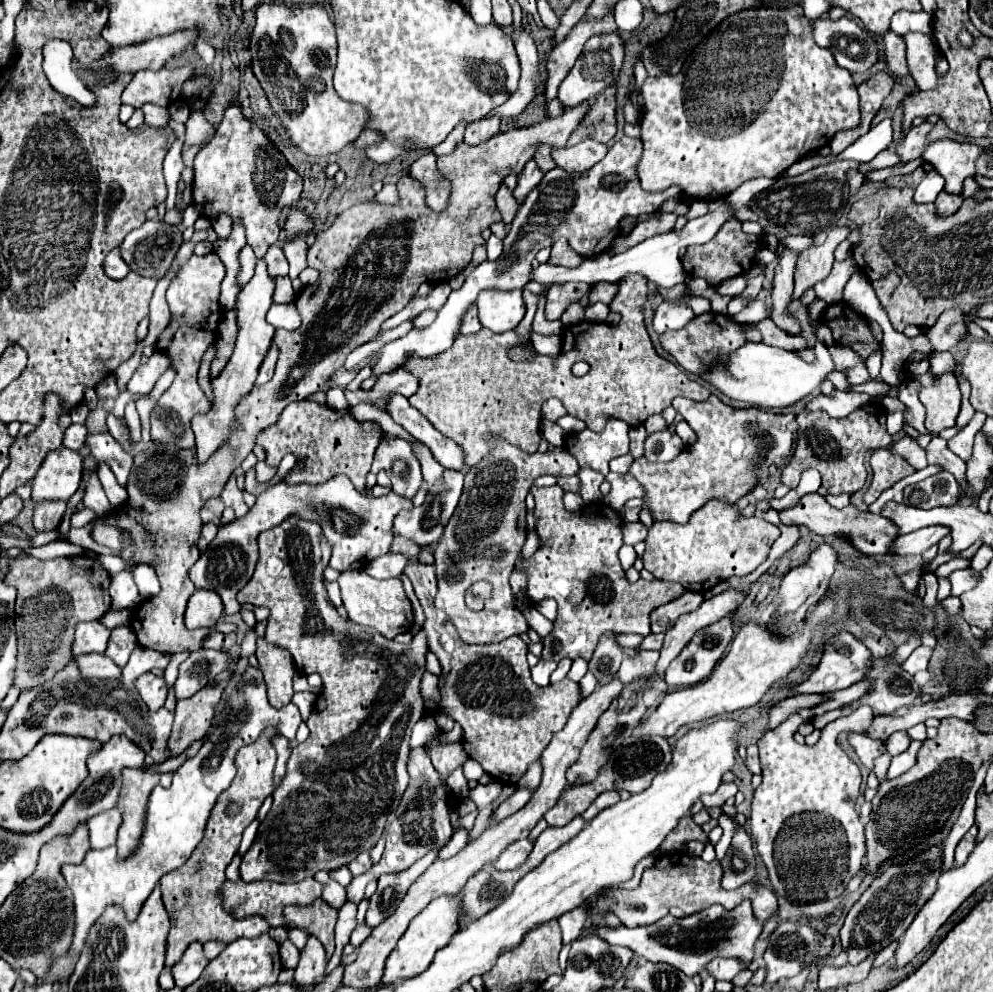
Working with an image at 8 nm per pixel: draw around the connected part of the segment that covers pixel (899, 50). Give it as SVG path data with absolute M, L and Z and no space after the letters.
M886 32L884 40L882 40L882 50L884 50L884 58L886 58L886 66L888 70L898 76L904 78L908 76L908 62L906 62L906 44L902 40L902 36L894 34L894 32Z

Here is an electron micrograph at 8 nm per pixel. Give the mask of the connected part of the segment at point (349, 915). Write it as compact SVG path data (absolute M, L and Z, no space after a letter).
M346 901L338 912L338 920L335 926L334 938L335 938L335 950L328 961L328 966L326 967L325 976L330 974L337 966L341 964L341 956L344 947L350 940L352 931L356 927L356 914L357 906Z

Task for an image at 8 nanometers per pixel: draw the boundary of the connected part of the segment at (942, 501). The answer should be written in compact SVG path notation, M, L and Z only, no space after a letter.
M938 472L918 484L904 488L904 504L914 508L936 508L936 506L954 506L958 502L960 484L950 472Z

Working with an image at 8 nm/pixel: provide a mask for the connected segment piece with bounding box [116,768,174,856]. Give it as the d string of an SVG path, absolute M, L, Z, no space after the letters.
M124 768L122 770L122 788L118 794L116 808L122 814L122 826L118 830L118 856L130 856L134 852L134 844L138 844L138 836L142 832L142 814L146 808L146 800L150 796L150 788L156 784L170 786L174 772L156 772L154 768Z

